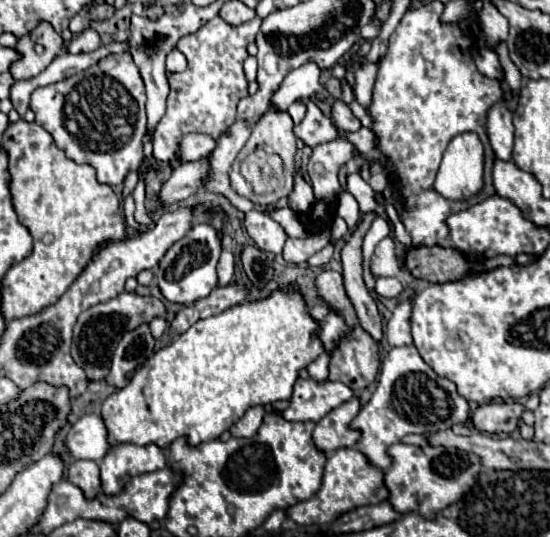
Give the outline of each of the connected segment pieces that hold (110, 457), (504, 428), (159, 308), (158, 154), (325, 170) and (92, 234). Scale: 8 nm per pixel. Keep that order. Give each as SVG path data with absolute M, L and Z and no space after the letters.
M119 445L101 461L101 493L119 493L131 477L159 471L165 465L165 453L157 445Z
M489 403L477 407L471 415L471 425L477 431L485 433L507 433L511 435L513 431L519 429L519 419L523 413L521 403Z
M127 291L107 303L99 303L79 315L75 329L73 329L71 357L87 373L89 381L101 381L109 373L109 365L105 363L111 359L115 345L119 343L119 337L127 329L137 329L143 323L151 323L155 317L165 317L165 313L167 309L157 297L143 297L137 293L127 293Z
M215 17L195 33L179 39L177 49L187 57L189 65L183 73L169 75L171 93L167 99L167 113L161 117L153 133L153 157L156 160L169 162L175 155L181 137L187 133L199 131L211 137L219 137L233 125L239 99L249 95L243 61L249 55L247 45L255 41L259 25L259 17L239 27L225 23L221 17Z
M335 139L317 145L309 157L307 173L317 201L333 201L339 193L339 167L353 157L353 145L345 139Z
M19 119L9 125L3 133L1 147L9 157L9 189L13 197L13 207L19 215L19 223L29 229L33 237L33 253L21 263L13 265L1 281L1 313L5 321L35 315L47 305L59 301L59 297L69 289L69 285L79 277L87 263L101 251L103 243L117 243L127 237L125 217L119 205L119 197L109 185L103 185L95 179L95 169L91 165L77 165L67 159L65 153L55 145L53 137L39 127L37 123L27 123Z

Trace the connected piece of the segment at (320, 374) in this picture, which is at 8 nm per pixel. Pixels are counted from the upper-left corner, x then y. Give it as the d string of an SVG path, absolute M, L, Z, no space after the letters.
M321 353L309 367L307 367L307 371L309 371L309 377L313 377L313 379L317 379L317 381L325 381L327 379L327 365L329 365L329 355L327 353Z

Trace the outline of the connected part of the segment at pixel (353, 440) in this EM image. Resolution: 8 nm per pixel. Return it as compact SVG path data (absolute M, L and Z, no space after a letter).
M351 399L343 403L339 409L333 409L327 417L323 417L313 431L313 443L319 451L329 453L341 447L357 447L359 433L351 431L347 423L359 413L359 399Z

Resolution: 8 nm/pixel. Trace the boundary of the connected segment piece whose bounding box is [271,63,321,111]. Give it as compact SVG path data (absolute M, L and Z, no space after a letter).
M307 63L307 65L301 65L299 69L293 69L285 81L281 83L281 89L273 95L273 103L277 109L285 109L301 99L301 97L311 97L311 95L317 95L321 91L319 87L319 69L315 63Z

